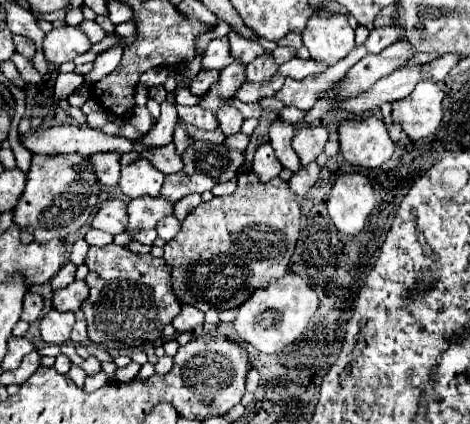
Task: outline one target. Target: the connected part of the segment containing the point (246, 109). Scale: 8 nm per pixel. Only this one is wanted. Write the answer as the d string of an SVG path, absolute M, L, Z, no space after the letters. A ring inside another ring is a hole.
M232 100L232 102L244 114L244 118L260 118L260 114L262 114L262 106L260 104L240 104L238 100Z

